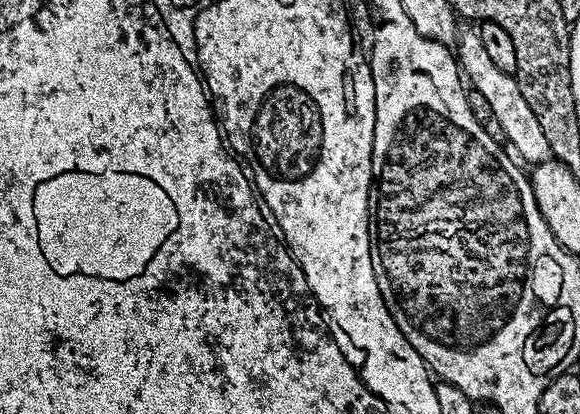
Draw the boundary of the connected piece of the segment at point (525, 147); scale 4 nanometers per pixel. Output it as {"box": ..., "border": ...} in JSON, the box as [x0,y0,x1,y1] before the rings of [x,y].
{"box":[456,29,551,164],"border":[[[459,29],[456,61],[465,81],[473,90],[480,92],[488,100],[488,105],[492,108],[492,115],[500,120],[500,125],[504,128],[507,143],[518,149],[517,157],[519,159],[522,157],[524,161],[530,162],[529,164],[547,161],[551,157],[548,140],[544,140],[544,132],[540,129],[540,123],[536,120],[532,107],[528,105],[528,100],[524,100],[524,96],[520,92],[520,84],[512,74],[500,72],[500,68],[496,68],[496,63],[489,58],[483,42],[480,41],[477,29]]]}

